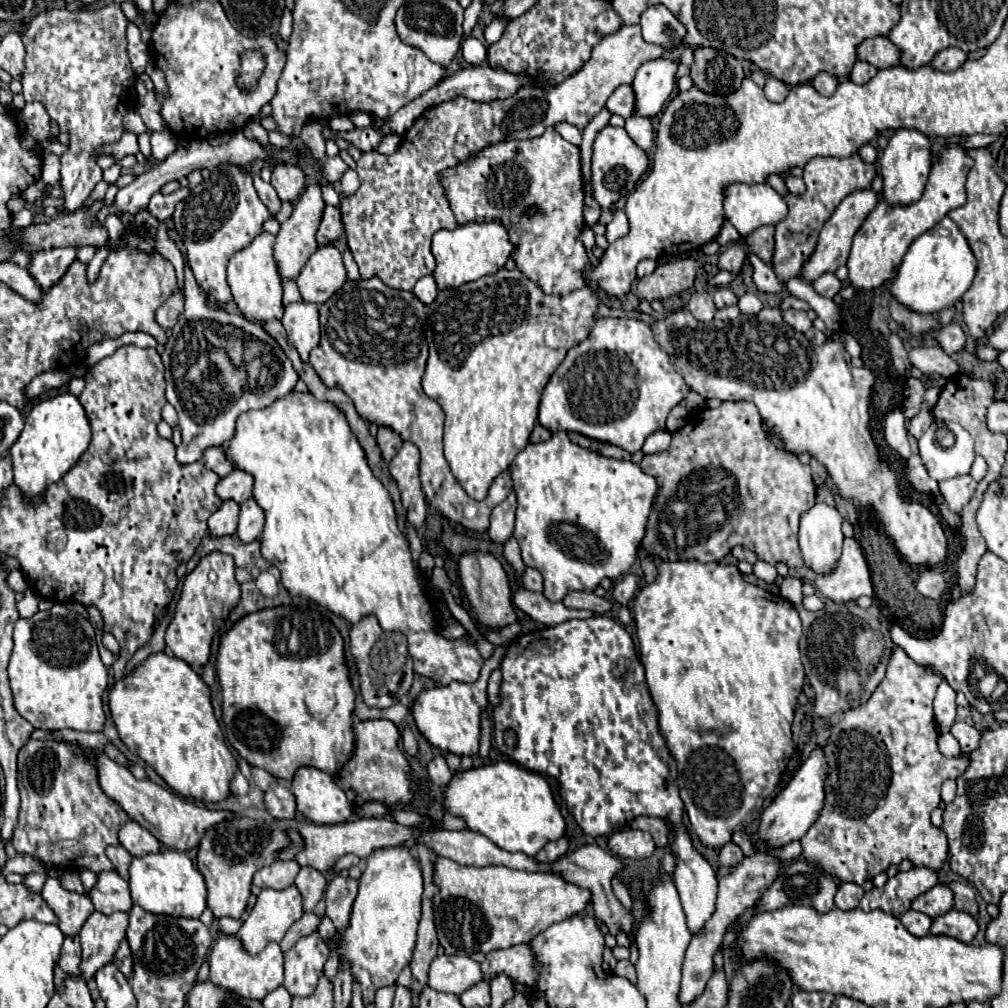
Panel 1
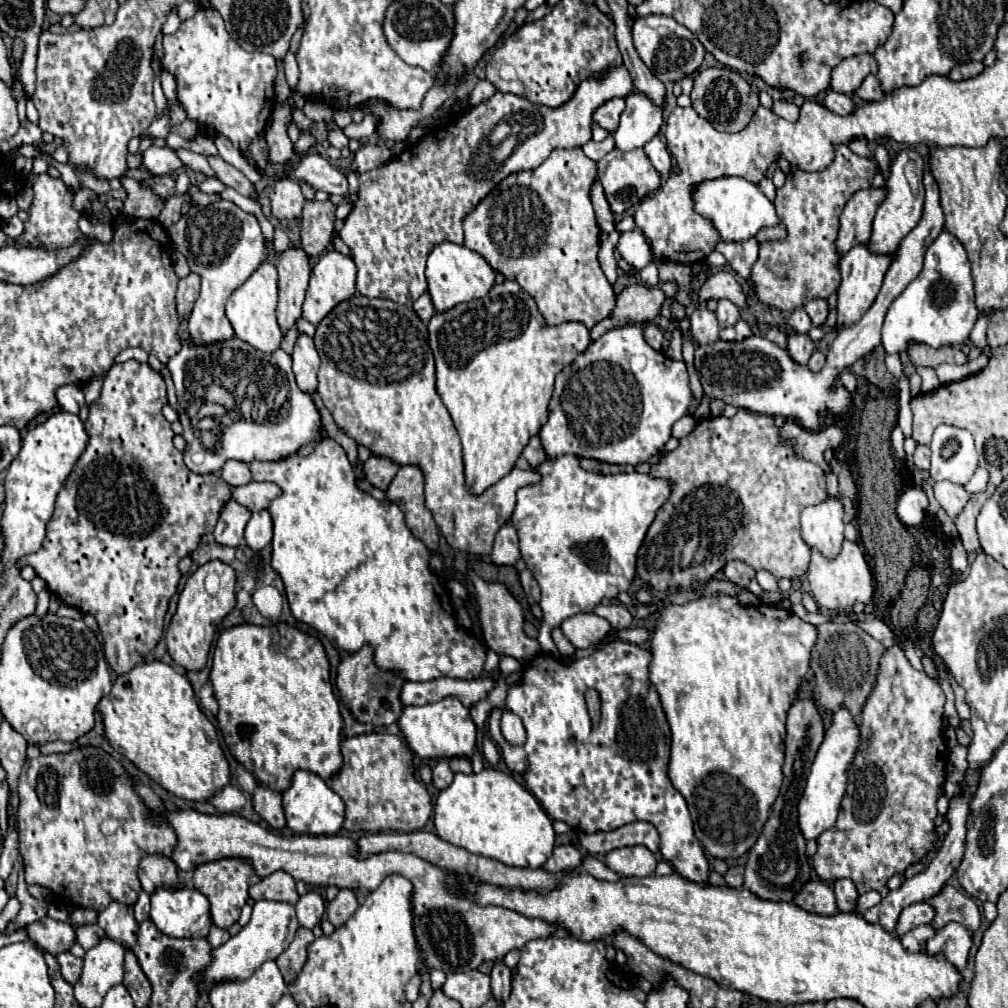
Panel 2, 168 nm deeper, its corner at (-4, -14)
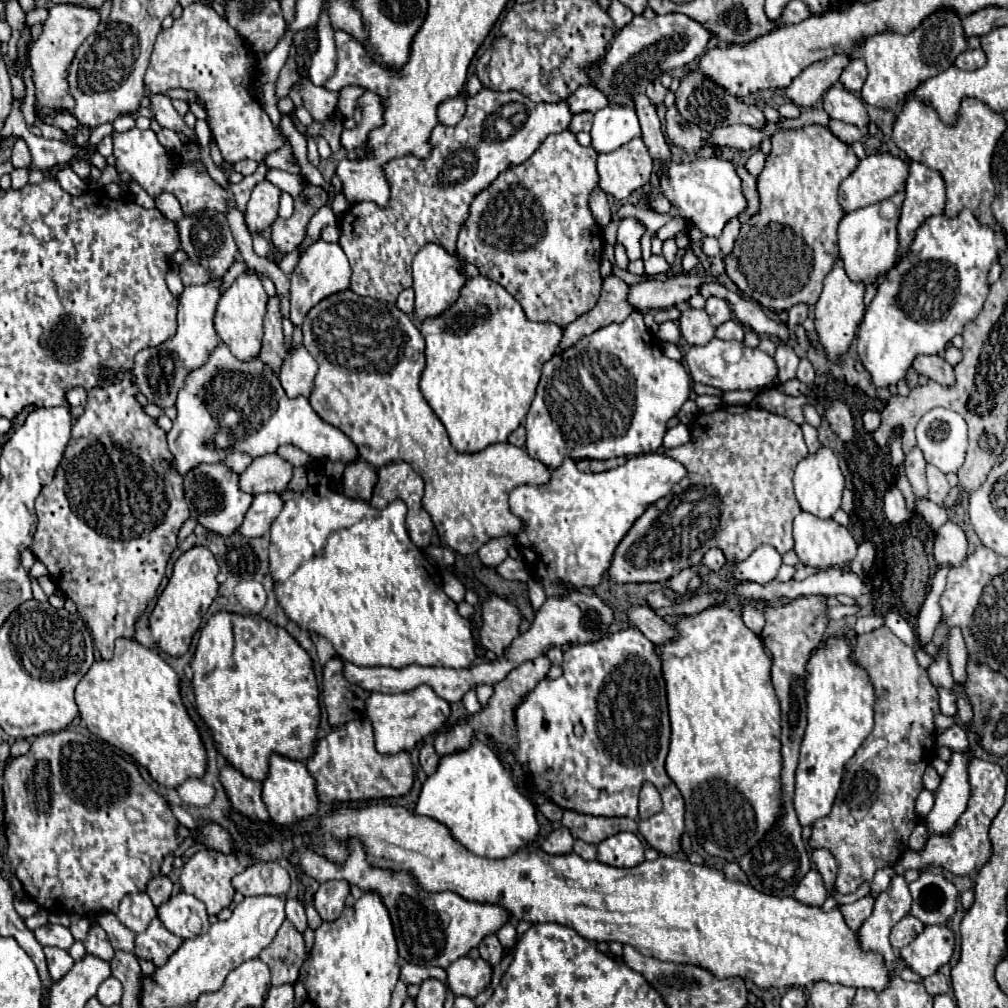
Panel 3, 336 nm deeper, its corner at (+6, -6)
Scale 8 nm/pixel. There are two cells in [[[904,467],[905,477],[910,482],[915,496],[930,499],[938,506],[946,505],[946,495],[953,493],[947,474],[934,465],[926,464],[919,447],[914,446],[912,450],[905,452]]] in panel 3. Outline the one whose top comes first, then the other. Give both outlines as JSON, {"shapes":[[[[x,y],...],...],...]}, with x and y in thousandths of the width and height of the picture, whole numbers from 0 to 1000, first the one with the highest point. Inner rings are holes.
{"shapes":[[[[907,442],[905,446],[898,448],[897,463],[898,473],[903,478],[908,492],[920,494],[921,486],[918,471],[920,460],[912,443]]],[[[920,460],[918,471],[921,486],[920,495],[923,495],[931,502],[938,501],[937,498],[938,491],[942,488],[945,489],[945,485],[940,480],[939,470],[935,469],[931,463]]]]}

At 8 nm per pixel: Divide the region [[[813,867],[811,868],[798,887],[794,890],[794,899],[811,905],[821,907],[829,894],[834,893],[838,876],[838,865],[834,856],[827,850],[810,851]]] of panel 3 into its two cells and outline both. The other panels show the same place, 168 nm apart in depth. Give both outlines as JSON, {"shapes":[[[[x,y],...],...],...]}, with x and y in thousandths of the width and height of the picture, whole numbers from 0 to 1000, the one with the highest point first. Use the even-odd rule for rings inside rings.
{"shapes":[[[[815,842],[804,844],[804,849],[807,860],[809,860],[815,869],[820,886],[827,886],[831,869],[831,858],[829,857],[827,849],[824,848],[822,844]]],[[[806,860],[792,880],[789,880],[787,889],[794,896],[806,900],[814,900],[818,896],[817,894],[820,893],[822,887],[816,876],[815,869],[809,860]]]]}

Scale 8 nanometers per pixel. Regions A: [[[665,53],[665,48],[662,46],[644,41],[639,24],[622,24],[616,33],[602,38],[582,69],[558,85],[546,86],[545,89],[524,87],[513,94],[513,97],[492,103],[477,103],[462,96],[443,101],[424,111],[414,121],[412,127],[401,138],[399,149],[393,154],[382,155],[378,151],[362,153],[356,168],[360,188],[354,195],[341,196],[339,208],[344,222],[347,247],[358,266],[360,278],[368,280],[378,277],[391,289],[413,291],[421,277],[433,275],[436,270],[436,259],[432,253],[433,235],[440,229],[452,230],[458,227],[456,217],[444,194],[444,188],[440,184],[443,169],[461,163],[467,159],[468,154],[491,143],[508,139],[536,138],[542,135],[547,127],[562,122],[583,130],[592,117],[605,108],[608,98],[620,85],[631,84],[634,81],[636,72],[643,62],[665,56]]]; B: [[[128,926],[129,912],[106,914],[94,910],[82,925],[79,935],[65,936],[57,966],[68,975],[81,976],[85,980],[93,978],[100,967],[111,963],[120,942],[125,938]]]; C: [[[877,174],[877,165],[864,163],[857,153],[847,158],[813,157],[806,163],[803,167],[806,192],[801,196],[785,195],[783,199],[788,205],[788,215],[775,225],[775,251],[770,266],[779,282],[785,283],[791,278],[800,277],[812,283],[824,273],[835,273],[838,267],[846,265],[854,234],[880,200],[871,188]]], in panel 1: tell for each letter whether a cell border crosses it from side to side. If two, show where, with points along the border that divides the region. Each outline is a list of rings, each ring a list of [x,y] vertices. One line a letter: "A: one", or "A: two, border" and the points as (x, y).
A: one
B: two, border (79, 935), (78, 940), (81, 946), (79, 971), (81, 975)
C: two, border (871, 188), (851, 192), (833, 210), (821, 227), (812, 252), (801, 266), (800, 276)

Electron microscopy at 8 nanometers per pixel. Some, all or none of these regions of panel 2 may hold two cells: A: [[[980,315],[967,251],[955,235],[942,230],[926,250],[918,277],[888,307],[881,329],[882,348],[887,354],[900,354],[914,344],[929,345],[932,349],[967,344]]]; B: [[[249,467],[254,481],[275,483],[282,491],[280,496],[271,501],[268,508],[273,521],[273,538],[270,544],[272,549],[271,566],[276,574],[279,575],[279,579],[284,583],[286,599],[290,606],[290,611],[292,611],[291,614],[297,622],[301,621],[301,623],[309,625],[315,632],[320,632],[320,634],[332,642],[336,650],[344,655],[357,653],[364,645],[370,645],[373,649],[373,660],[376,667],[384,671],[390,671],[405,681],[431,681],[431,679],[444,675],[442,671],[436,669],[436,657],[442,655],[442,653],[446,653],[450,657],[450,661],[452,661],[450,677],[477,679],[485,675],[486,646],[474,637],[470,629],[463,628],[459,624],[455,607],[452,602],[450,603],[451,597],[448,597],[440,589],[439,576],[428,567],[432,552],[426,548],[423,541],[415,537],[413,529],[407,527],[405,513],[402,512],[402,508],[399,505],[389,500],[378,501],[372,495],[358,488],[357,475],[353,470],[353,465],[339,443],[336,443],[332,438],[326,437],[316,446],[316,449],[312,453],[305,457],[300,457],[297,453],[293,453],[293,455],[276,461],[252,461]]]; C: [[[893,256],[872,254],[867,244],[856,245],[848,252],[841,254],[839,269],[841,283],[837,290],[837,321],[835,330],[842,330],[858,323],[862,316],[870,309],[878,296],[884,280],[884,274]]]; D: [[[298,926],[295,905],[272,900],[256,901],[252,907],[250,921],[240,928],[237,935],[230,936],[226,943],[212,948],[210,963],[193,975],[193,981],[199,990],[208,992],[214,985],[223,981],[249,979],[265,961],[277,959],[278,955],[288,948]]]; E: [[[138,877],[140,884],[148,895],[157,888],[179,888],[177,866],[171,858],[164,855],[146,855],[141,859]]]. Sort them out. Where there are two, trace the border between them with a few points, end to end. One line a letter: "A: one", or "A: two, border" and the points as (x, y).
A: one
B: one
C: one
D: one
E: one

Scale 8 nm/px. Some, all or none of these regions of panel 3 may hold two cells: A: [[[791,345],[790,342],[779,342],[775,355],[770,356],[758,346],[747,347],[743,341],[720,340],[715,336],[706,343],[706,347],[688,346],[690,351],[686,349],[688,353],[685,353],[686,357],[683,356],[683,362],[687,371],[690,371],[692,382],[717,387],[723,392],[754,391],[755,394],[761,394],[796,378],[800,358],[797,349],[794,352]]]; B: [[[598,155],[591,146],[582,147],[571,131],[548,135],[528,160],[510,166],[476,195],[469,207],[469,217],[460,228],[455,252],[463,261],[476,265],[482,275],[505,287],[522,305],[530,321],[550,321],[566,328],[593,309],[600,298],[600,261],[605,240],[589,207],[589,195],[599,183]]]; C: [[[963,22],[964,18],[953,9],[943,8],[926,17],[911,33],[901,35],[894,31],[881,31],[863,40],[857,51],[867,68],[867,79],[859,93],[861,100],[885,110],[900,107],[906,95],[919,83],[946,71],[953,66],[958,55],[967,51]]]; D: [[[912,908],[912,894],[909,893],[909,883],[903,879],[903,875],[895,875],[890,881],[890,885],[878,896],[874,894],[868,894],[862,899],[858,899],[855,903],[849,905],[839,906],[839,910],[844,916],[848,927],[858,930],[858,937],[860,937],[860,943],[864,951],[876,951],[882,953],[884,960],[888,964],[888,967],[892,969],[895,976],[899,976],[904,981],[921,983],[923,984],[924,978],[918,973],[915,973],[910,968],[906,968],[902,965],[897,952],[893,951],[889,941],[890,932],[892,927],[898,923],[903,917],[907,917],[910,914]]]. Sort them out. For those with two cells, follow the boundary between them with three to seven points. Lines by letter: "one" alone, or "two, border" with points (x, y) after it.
A: two, border (773, 356), (777, 370), (780, 384)
B: one
C: one
D: two, border (877, 896), (871, 912), (859, 927), (859, 930)

